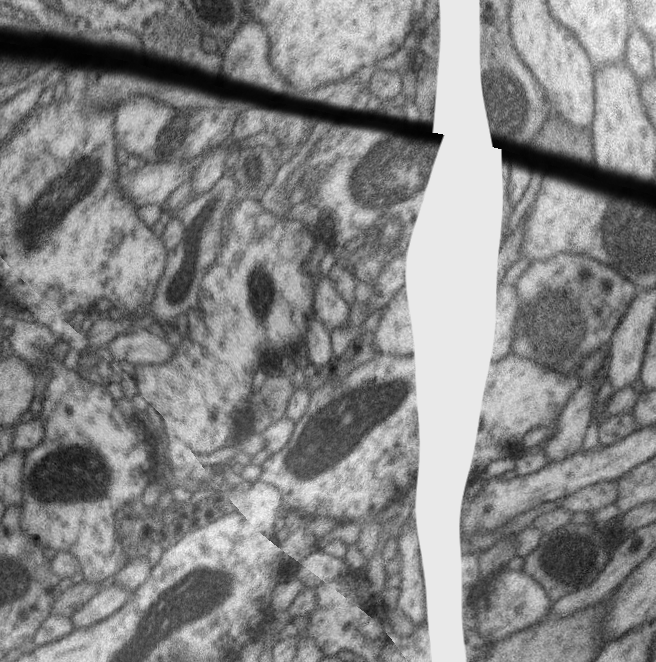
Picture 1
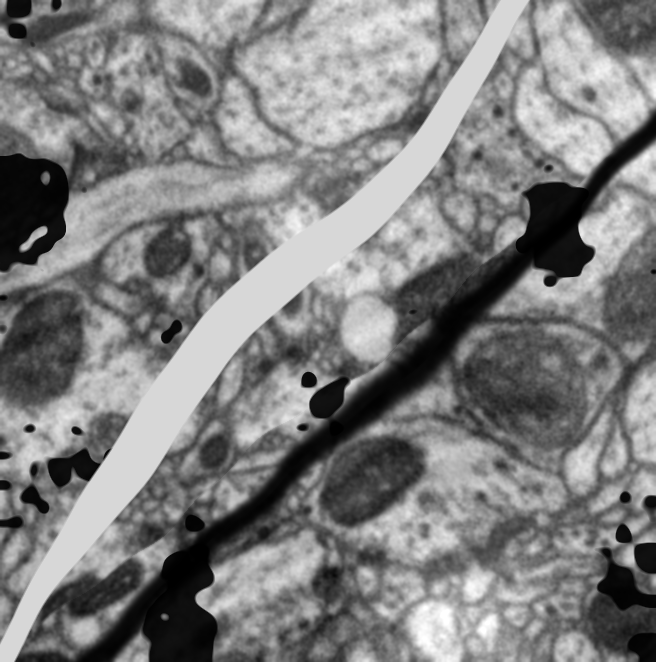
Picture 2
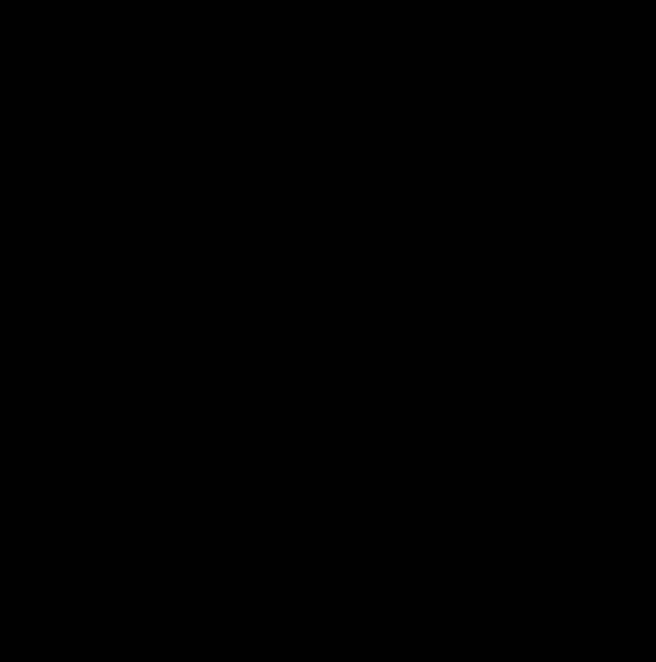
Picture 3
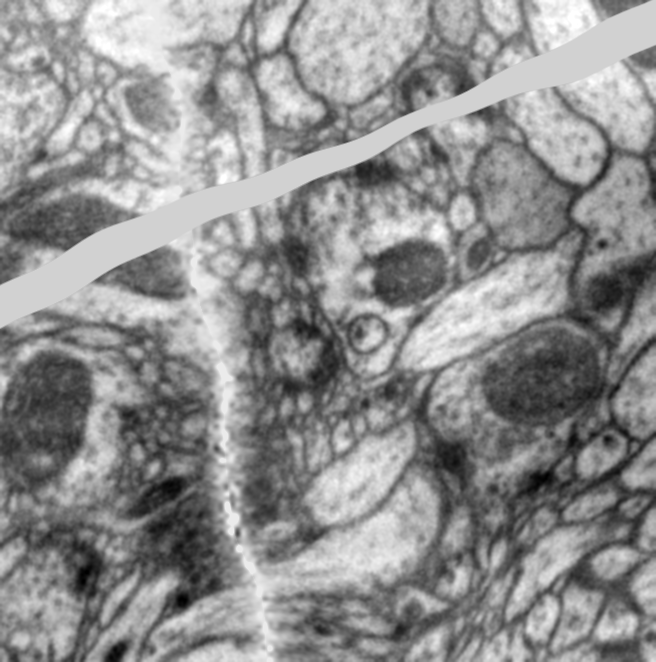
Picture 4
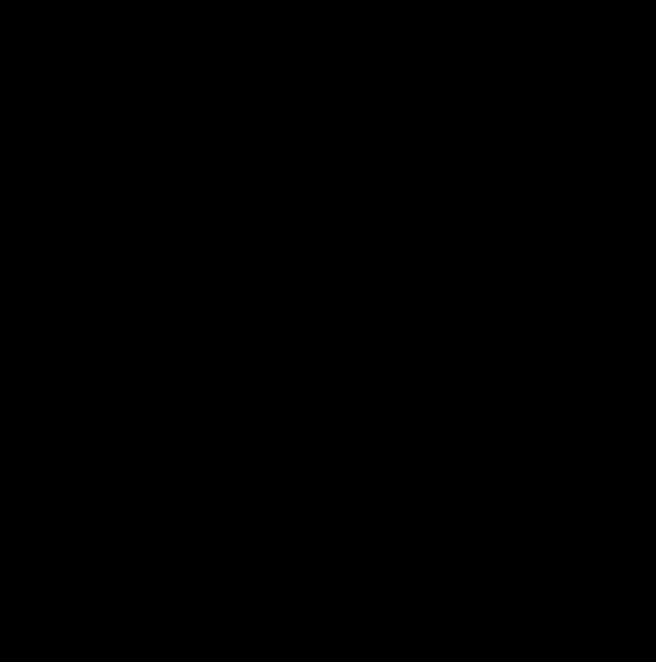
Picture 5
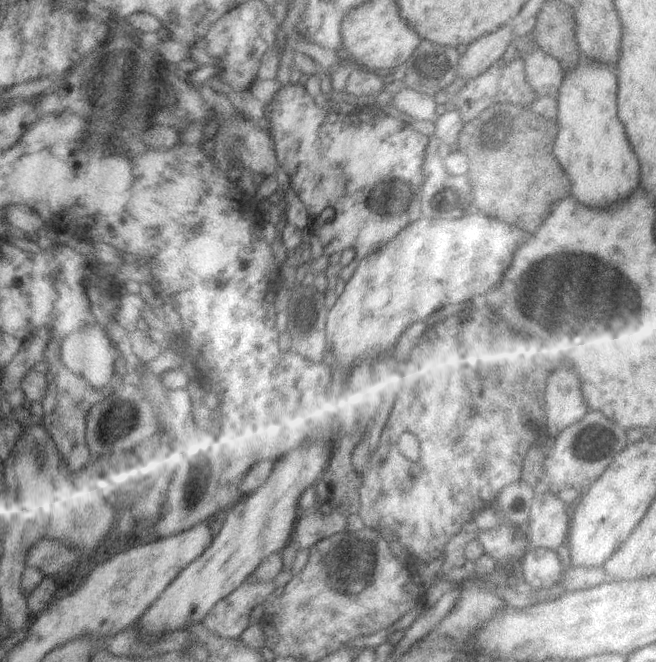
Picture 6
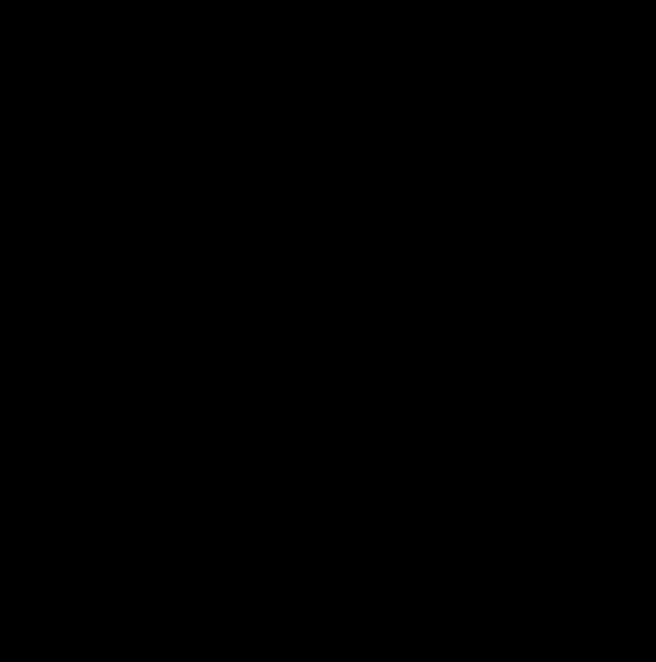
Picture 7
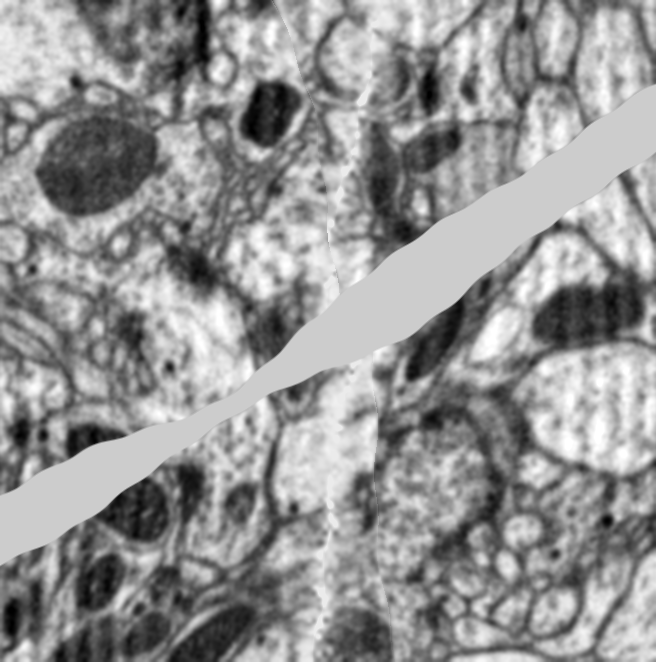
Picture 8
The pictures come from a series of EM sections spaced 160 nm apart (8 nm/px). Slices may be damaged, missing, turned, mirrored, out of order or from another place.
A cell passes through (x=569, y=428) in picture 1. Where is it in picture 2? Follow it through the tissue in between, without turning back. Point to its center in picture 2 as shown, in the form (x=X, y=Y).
(x=581, y=474)

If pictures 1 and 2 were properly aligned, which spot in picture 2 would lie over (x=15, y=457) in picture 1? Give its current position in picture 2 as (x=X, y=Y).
(x=14, y=570)

